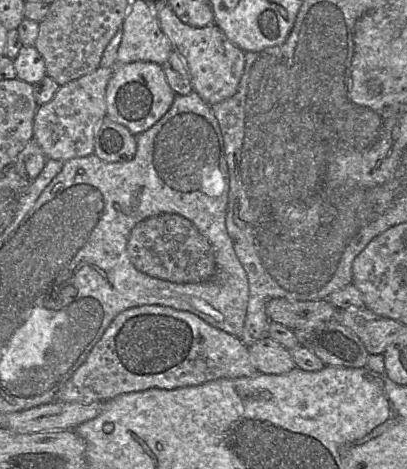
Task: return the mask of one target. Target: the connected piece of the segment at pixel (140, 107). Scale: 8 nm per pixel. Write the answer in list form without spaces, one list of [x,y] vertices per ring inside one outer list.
[[[145,61],[115,64],[115,70],[106,87],[106,116],[124,125],[132,134],[140,134],[166,114],[175,95],[161,65]]]

